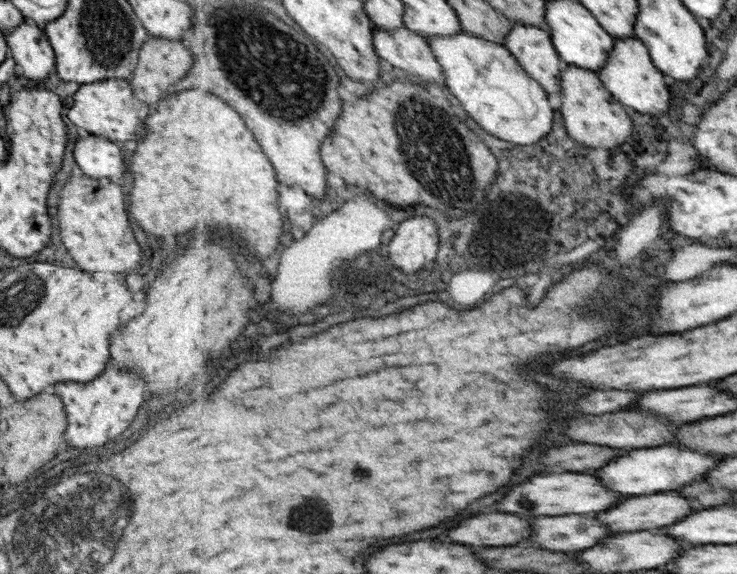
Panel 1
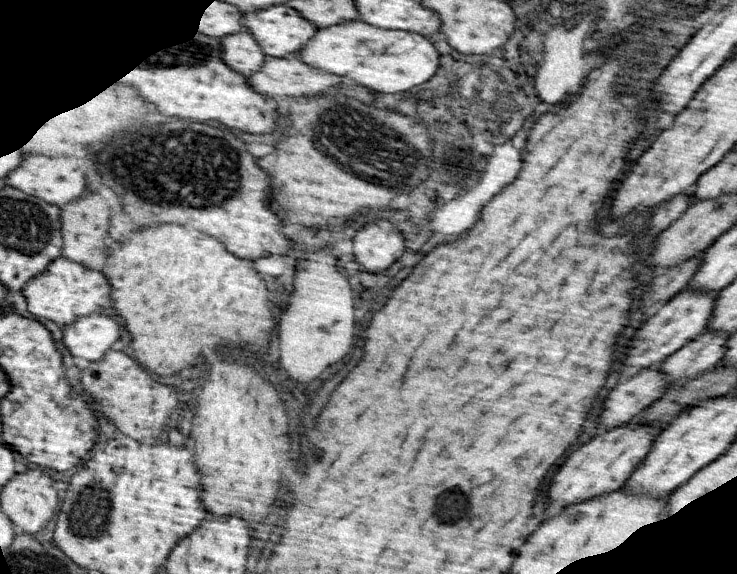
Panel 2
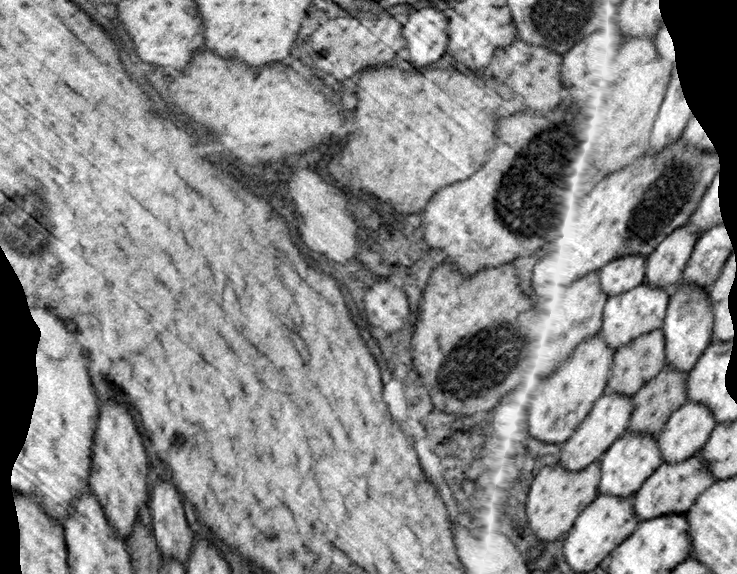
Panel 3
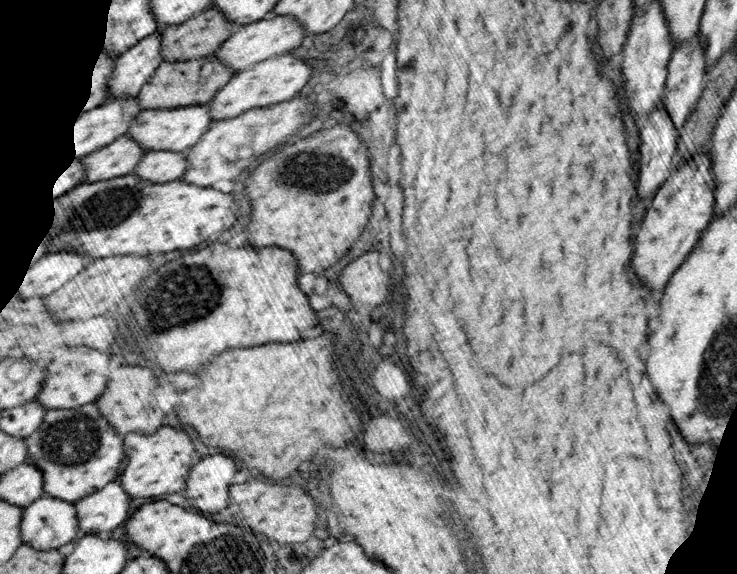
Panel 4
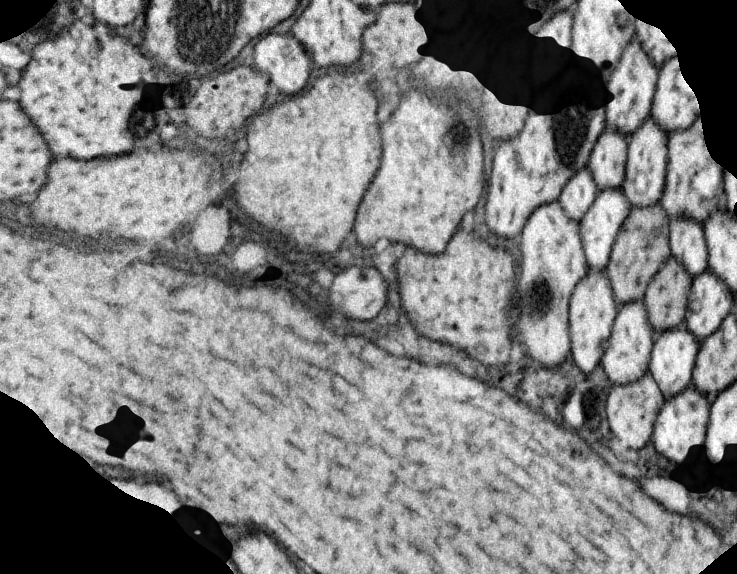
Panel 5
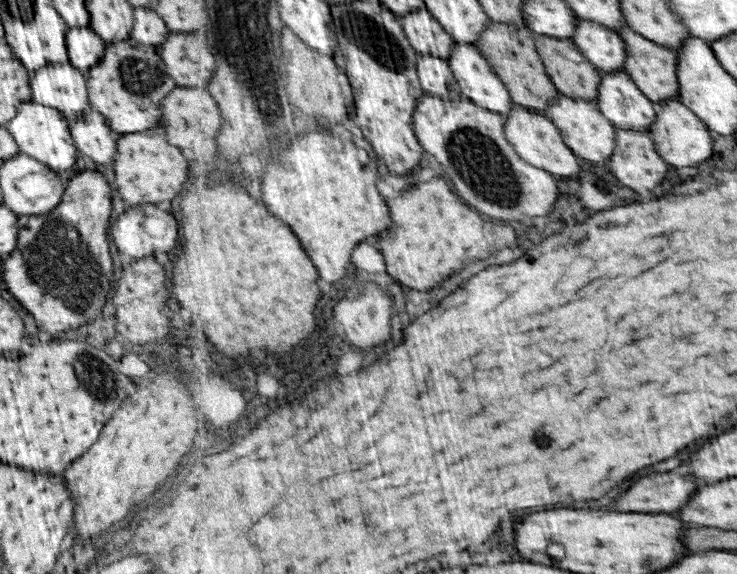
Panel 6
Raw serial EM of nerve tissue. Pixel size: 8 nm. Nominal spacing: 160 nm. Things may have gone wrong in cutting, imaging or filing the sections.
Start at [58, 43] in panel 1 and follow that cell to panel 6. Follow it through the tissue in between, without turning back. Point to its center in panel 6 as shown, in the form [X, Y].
[125, 86]

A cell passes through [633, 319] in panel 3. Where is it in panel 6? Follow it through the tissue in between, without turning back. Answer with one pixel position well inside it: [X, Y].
[478, 80]

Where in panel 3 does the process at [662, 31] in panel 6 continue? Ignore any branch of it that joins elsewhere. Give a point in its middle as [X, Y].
[733, 448]

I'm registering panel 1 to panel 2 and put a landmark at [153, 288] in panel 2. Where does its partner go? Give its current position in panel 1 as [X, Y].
[189, 167]

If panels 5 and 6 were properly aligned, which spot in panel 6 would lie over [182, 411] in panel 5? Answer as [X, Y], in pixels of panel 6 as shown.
[352, 510]

